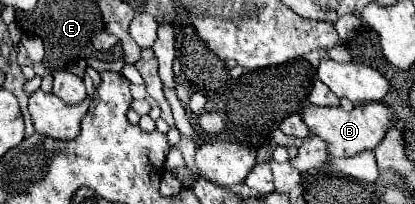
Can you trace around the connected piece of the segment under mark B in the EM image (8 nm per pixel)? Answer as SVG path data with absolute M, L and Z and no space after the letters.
M364 103L354 107L352 111L344 111L342 107L312 107L306 105L302 111L302 119L308 125L310 133L318 135L328 143L328 153L332 157L352 157L362 151L374 149L386 135L390 123L396 121L390 107L384 103Z

